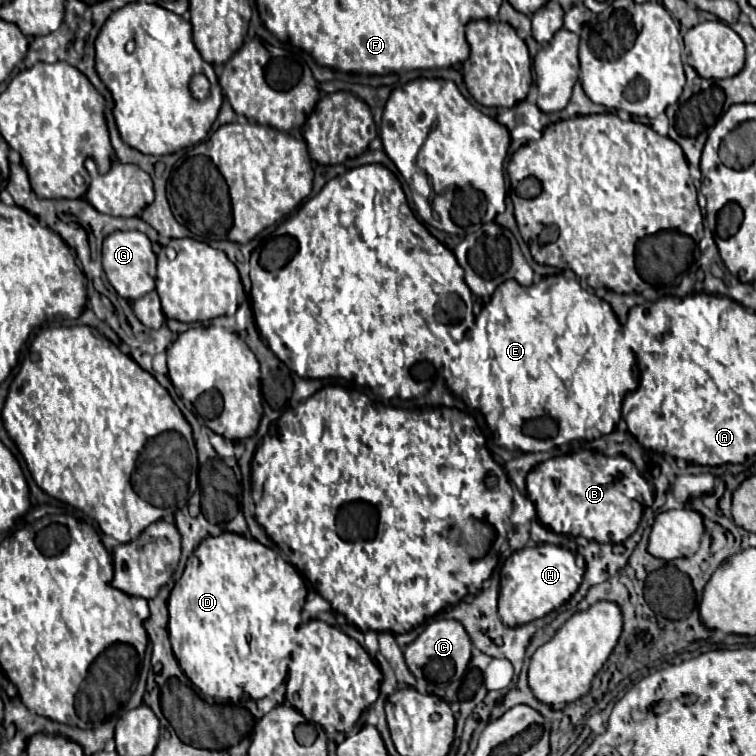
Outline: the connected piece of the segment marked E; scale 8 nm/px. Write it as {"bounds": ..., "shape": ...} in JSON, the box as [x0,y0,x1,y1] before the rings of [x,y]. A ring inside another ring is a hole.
{"bounds":[423,273,637,452],"shape":[[[560,273],[543,277],[539,284],[533,286],[521,286],[513,280],[507,280],[501,284],[501,292],[497,286],[489,304],[473,312],[476,318],[473,326],[453,326],[453,330],[461,330],[461,334],[465,334],[459,342],[451,338],[445,324],[437,322],[435,316],[423,314],[423,318],[427,328],[443,326],[443,334],[435,336],[435,340],[439,340],[435,346],[444,347],[441,374],[445,378],[447,390],[459,396],[467,406],[483,412],[491,424],[497,446],[521,452],[547,452],[553,446],[573,440],[595,440],[615,428],[615,424],[621,420],[623,398],[627,392],[637,388],[637,378],[635,354],[625,346],[621,324],[605,300],[597,298],[589,290],[583,290],[576,277]],[[611,394],[613,426],[611,420],[605,420],[605,404]]]}

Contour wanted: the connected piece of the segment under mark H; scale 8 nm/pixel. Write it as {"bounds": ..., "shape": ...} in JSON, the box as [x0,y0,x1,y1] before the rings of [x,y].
{"bounds":[499,544,584,628],"shape":[[[541,544],[537,548],[521,548],[507,558],[501,570],[499,616],[509,628],[543,618],[577,592],[583,577],[584,569],[575,564],[575,556],[563,546]]]}

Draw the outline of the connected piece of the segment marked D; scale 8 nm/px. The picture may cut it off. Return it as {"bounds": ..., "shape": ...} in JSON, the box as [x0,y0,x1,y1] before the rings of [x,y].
{"bounds":[167,531,337,704],"shape":[[[228,531],[219,536],[209,536],[197,546],[183,576],[173,586],[167,604],[173,652],[191,684],[207,696],[235,704],[245,698],[261,700],[277,688],[277,682],[283,682],[293,650],[293,638],[301,622],[319,620],[329,624],[327,618],[335,617],[337,613],[313,588],[313,584],[307,579],[303,582],[297,570],[275,550],[259,544],[254,538]]]}

